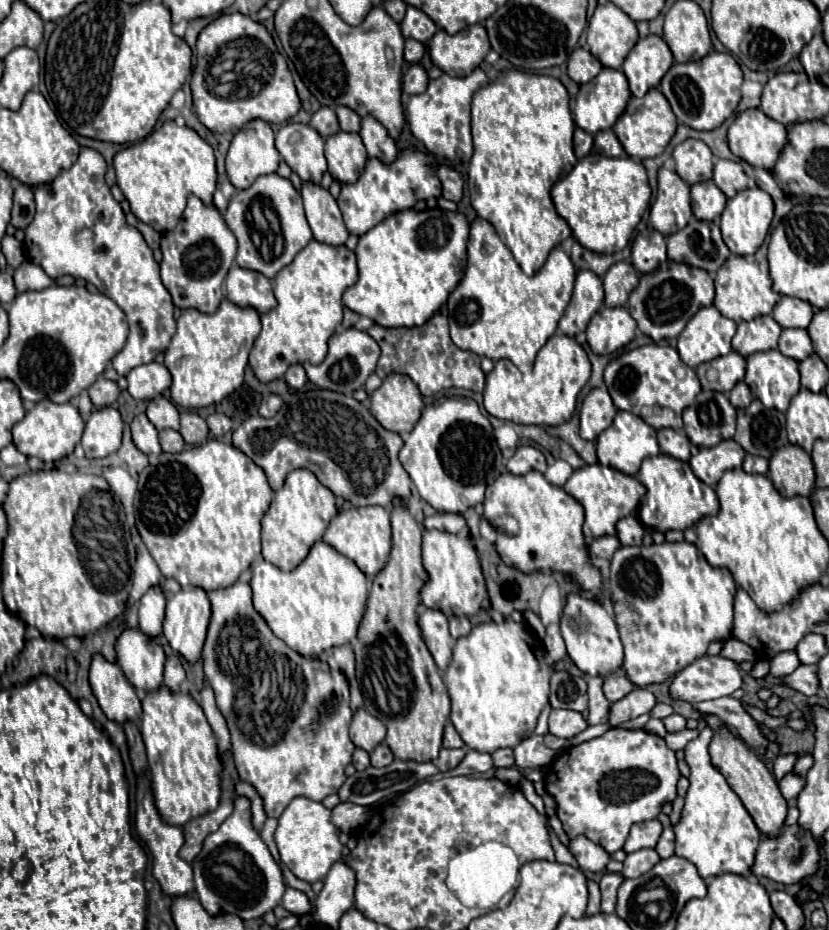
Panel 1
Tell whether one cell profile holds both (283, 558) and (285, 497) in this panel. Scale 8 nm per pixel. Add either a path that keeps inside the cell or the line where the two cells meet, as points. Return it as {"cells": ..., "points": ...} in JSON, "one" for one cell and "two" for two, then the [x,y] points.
{"cells":"one","points":[[284,534],[288,525]]}

